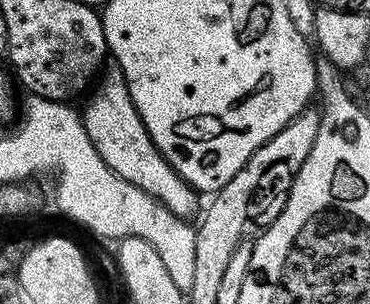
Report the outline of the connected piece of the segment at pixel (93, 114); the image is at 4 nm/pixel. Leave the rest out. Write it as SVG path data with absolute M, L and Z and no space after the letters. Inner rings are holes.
M115 64L105 65L99 82L91 91L93 94L88 107L82 110L84 127L90 140L96 146L98 156L102 156L104 163L118 176L122 176L122 180L130 180L130 184L142 188L152 198L159 198L160 203L166 209L180 218L191 219L193 217L191 214L196 210L197 191L193 190L176 173L175 168L160 155L156 145L152 142L152 137L148 134L148 129L142 124L134 108L120 67Z

